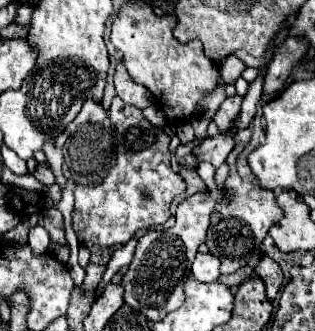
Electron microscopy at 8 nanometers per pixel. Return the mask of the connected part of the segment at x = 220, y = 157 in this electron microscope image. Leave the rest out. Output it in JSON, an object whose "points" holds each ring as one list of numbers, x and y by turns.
{"points":[[233,130,231,134,219,134,219,136,215,136,215,138,205,138,191,154,193,154,195,158,199,158,199,162,207,160,207,162,211,162,211,164,221,166,221,164,225,162,227,154,231,152,231,148,235,146,235,134,237,134,237,132,239,132,239,130]]}

